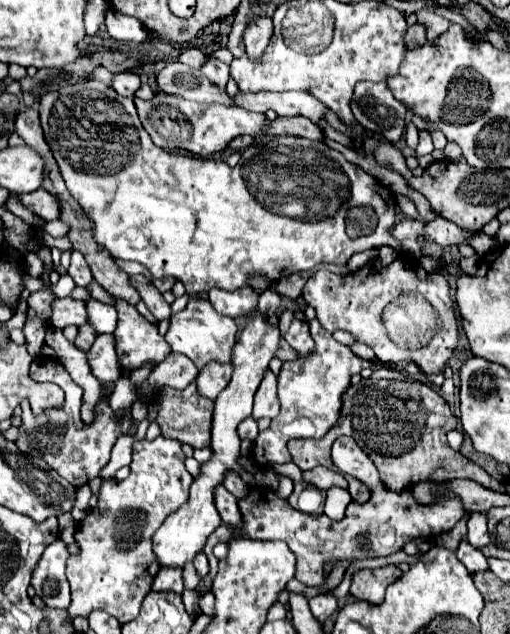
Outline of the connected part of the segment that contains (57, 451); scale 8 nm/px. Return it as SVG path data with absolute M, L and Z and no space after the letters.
M34 359L30 365L30 377L34 381L54 381L64 389L64 405L62 409L48 409L44 415L34 415L28 399L22 401L22 425L20 435L16 439L16 445L22 453L30 457L44 459L54 471L58 471L64 479L68 479L74 487L86 485L90 479L100 477L100 471L110 461L110 451L116 439L124 433L134 435L132 425L134 419L130 415L130 409L124 415L118 415L109 405L109 397L113 392L113 383L104 383L105 395L96 405L94 419L96 423L86 425L80 419L80 407L82 407L82 389L70 379L70 375L64 371L64 367L58 361L44 361Z

